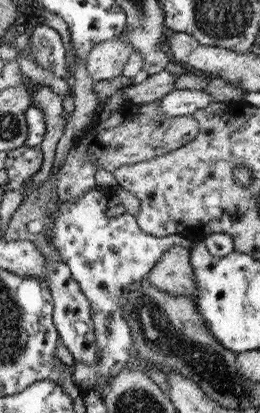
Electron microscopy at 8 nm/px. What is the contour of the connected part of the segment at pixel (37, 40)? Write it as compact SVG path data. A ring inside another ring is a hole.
M43 23L33 29L29 40L30 57L42 68L48 68L58 78L67 75L64 42L57 30Z

